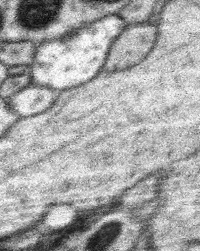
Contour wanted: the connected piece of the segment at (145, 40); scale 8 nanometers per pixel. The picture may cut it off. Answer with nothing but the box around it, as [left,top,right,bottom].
[102,22,158,70]

